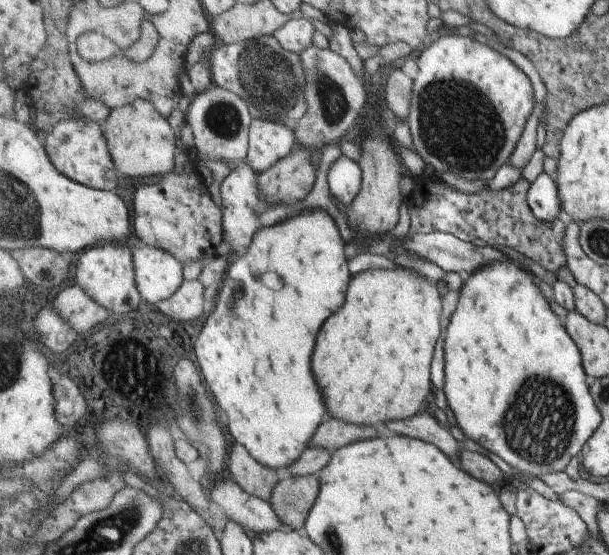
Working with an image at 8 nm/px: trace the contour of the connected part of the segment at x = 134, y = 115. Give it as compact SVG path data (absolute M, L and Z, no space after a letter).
M137 99L128 105L114 108L104 122L108 149L115 160L117 170L123 177L149 177L157 180L174 171L174 159L177 159L178 133L174 133L167 117L158 113L151 100Z

